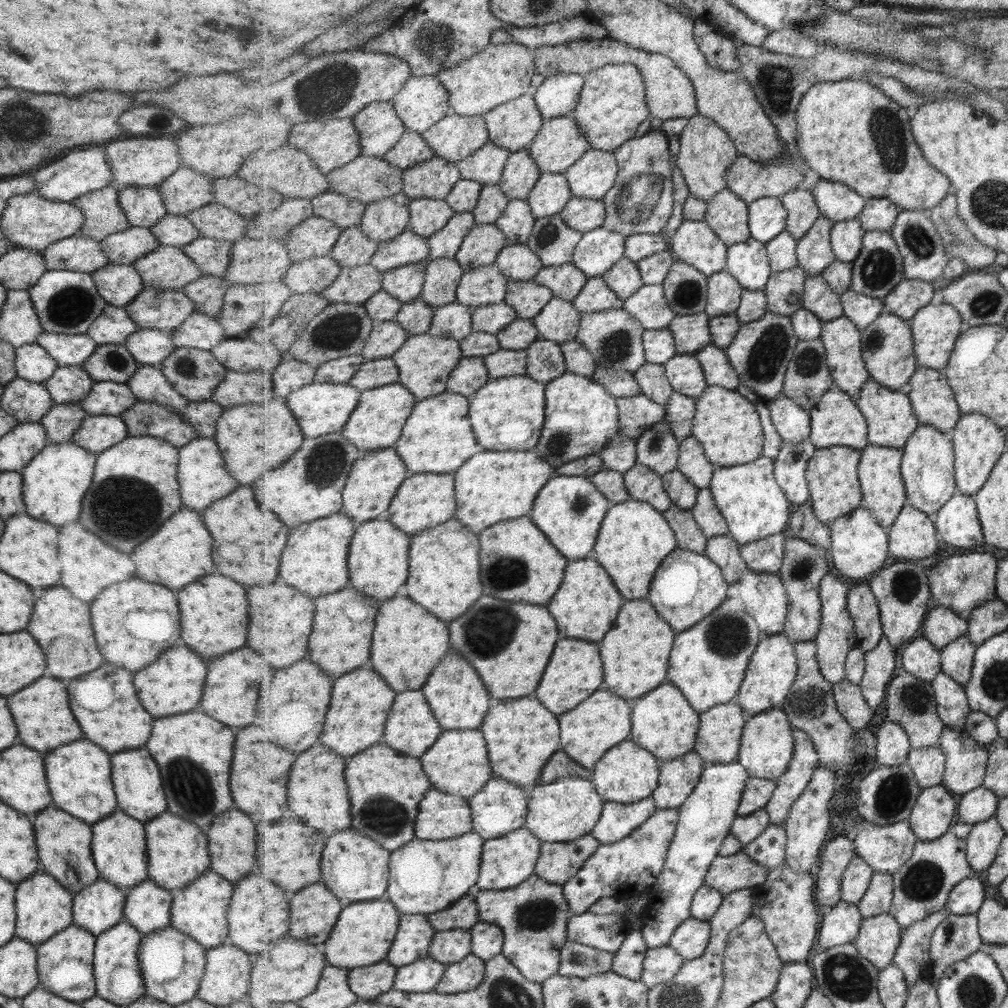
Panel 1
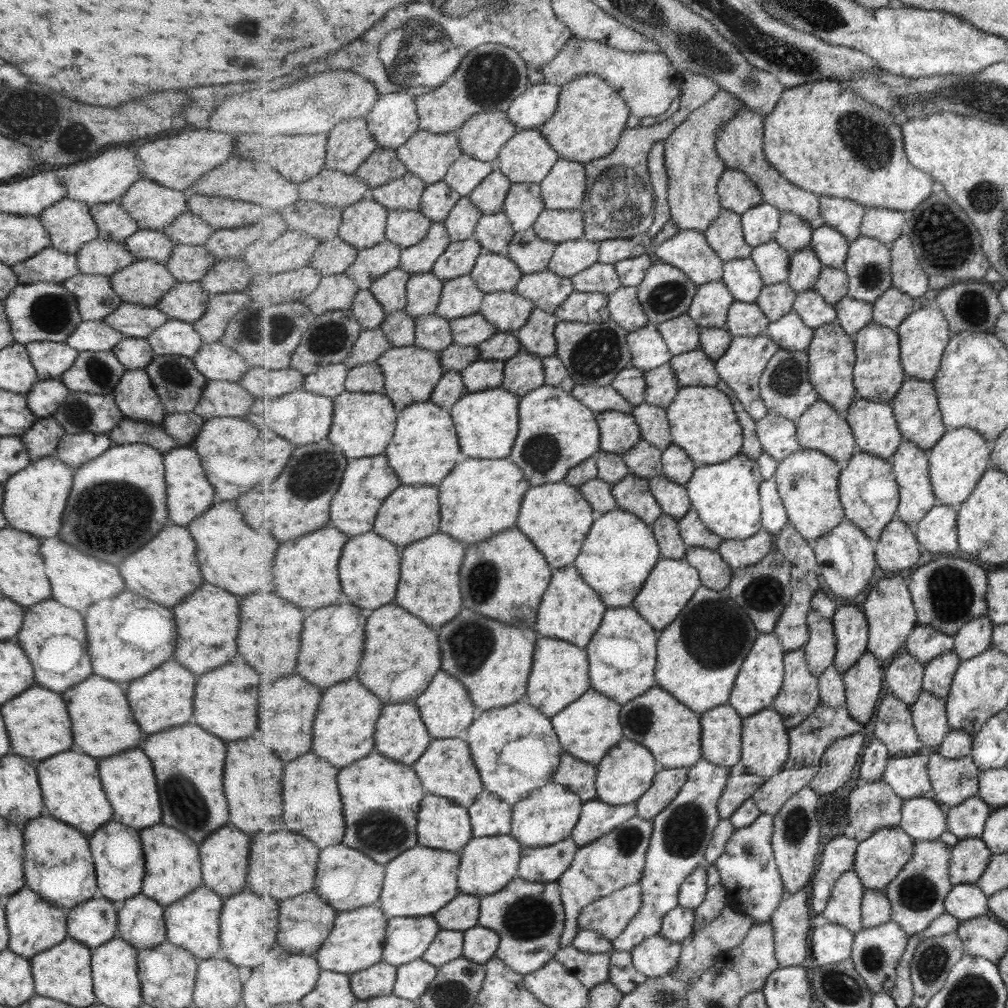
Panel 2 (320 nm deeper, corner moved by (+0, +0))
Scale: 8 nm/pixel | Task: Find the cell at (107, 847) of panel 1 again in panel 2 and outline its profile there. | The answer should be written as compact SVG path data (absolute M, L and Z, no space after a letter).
M110 820L94 830L87 839L96 874L98 895L120 905L127 898L139 894L143 882L144 858L138 831Z

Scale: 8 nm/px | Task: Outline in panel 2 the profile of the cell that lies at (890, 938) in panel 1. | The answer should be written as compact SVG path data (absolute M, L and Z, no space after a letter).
M892 920L875 928L863 928L855 935L851 957L855 968L867 981L873 994L890 993L895 988L898 977L897 969L907 950L910 937L901 925Z

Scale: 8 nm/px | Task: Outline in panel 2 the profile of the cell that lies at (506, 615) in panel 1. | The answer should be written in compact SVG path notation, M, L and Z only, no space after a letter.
M463 610L463 614L443 626L439 634L439 640L443 642L442 669L465 683L479 711L498 709L526 700L529 674L531 668L534 669L537 634L533 630L523 630L497 620Z

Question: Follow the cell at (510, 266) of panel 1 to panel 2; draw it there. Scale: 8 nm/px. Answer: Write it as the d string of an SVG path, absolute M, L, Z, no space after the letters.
M482 252L470 275L486 293L513 291L523 278L523 271L508 255Z

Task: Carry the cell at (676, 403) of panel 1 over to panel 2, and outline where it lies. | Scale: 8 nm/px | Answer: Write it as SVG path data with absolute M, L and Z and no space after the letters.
M641 403L634 407L632 414L642 429L642 438L661 450L668 449L673 443L667 407Z

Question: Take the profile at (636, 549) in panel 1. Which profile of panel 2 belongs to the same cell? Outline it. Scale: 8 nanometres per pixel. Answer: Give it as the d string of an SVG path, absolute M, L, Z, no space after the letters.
M617 508L595 518L582 554L573 566L599 592L608 607L623 607L634 605L661 558L662 547L655 538L654 528L639 515Z

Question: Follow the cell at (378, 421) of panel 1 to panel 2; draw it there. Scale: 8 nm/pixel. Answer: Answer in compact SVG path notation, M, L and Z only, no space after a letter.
M349 392L334 399L334 425L328 438L343 451L348 459L374 457L384 454L394 437L398 410L395 403L385 393Z

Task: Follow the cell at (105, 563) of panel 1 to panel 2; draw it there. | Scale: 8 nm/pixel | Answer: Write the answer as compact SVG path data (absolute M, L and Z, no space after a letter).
M47 538L40 542L40 554L43 561L43 570L51 585L51 598L59 602L61 606L73 608L77 612L85 612L89 604L101 600L101 598L111 598L125 590L123 580L117 574L117 568L97 562L85 554L79 554L71 550L71 546L59 542L57 538Z

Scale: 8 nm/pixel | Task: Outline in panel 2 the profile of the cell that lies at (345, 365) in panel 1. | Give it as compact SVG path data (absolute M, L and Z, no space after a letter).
M343 363L322 366L317 372L306 375L304 389L331 398L339 396L346 391L345 383L349 369Z

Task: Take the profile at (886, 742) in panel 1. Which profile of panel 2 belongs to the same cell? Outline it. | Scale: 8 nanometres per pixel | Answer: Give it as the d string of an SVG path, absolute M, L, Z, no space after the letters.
M873 738L859 760L861 778L867 780L868 783L881 781L884 778L890 760L890 750L887 745L882 740Z

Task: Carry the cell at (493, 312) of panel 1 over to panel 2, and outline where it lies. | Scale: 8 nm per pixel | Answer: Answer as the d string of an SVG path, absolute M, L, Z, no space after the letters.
M479 312L466 317L451 319L454 342L463 346L476 346L499 332L495 324Z

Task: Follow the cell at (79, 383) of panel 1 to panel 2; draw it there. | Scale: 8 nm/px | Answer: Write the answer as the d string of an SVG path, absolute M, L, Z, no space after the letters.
M60 378L55 380L35 381L24 395L29 412L36 418L49 417L63 402L69 390L63 386Z

